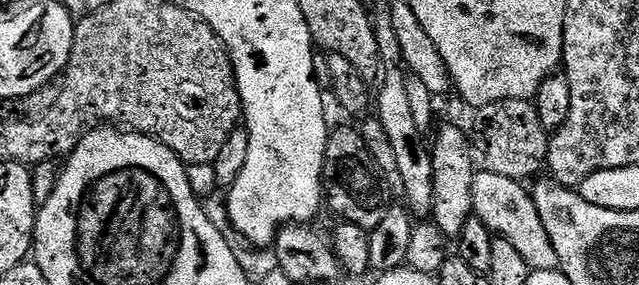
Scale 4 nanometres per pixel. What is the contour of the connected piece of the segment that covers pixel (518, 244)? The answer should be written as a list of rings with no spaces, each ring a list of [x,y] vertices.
[[[477,171],[472,178],[472,211],[477,221],[480,219],[490,231],[496,232],[492,234],[510,242],[510,246],[526,258],[529,269],[559,269],[558,254],[554,254],[550,234],[546,234],[546,226],[538,216],[538,206],[532,201],[531,191],[521,181],[502,178],[502,174]]]

